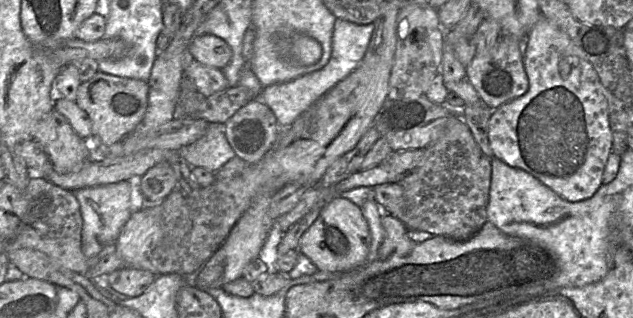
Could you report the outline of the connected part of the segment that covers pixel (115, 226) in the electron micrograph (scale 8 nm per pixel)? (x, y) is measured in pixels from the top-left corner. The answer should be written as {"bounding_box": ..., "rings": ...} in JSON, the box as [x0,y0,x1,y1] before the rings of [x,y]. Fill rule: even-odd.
{"bounding_box":[71,181,132,257],"rings":[[[121,181],[71,191],[80,206],[82,217],[81,246],[86,257],[97,255],[102,248],[114,244],[120,231],[129,220],[132,211],[128,181]]]}

